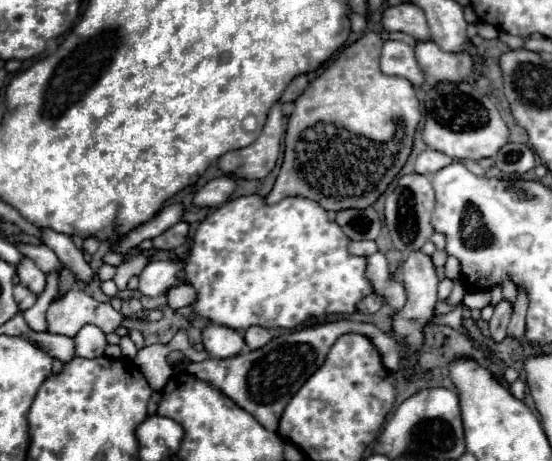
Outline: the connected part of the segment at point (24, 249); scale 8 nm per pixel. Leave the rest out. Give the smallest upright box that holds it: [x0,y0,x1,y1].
[16,244,62,274]

